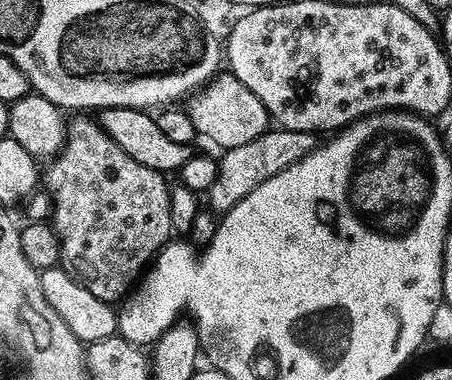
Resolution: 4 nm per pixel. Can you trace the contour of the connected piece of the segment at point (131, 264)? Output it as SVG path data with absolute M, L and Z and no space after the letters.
M80 117L76 124L69 126L66 131L67 138L64 141L64 147L60 150L59 155L47 164L48 172L43 172L42 183L46 188L49 197L52 198L52 214L50 216L51 226L54 228L56 238L60 240L60 262L59 266L63 267L66 274L77 279L82 286L90 289L90 293L94 293L94 297L98 297L104 303L109 305L115 304L117 301L123 300L125 296L133 290L134 284L141 278L142 272L156 258L160 248L169 242L170 236L173 234L171 225L171 194L170 186L161 172L150 169L146 165L138 165L138 161L134 161L130 157L130 153L126 153L113 141L112 136L100 126L95 118L84 119L88 117Z

